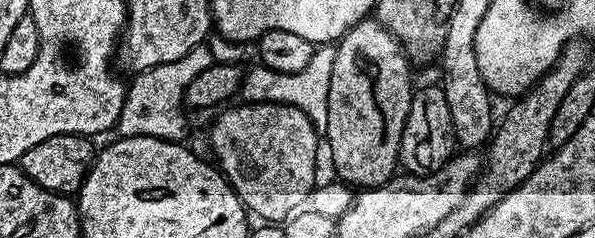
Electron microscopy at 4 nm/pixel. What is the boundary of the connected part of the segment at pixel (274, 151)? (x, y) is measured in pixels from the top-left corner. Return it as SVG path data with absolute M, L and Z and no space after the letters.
M247 102L242 105L246 107L234 106L227 106L221 112L223 115L215 121L210 131L210 143L214 146L213 158L251 216L259 215L262 221L285 221L309 200L316 186L314 170L318 167L319 128L303 111L289 107L287 103Z

